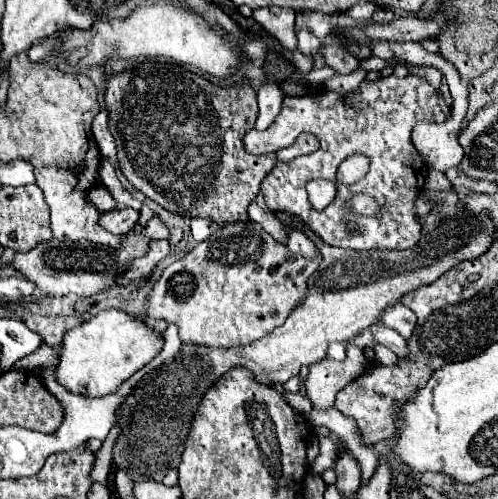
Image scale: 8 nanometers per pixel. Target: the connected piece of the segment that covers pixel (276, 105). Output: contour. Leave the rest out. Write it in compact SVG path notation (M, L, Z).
M264 82L258 88L258 108L260 108L258 120L256 120L258 130L266 130L276 120L282 108L282 100L284 100L284 94L276 82Z

